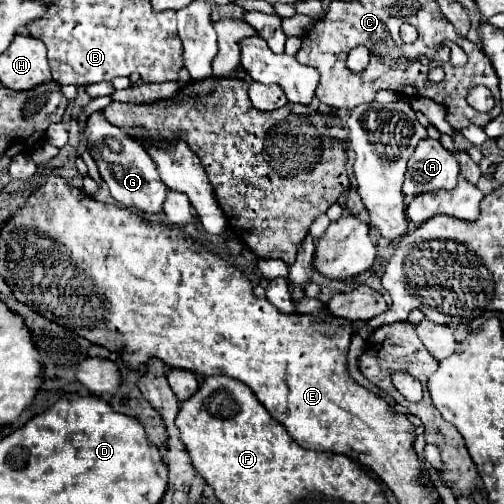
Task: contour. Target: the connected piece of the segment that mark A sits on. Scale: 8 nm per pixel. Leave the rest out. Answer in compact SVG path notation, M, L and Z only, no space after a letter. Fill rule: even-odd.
M422 139L408 159L402 193L404 197L416 197L420 193L454 189L458 183L458 161L448 153L440 141Z

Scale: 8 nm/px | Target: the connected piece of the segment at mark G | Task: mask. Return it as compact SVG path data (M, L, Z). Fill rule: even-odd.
M102 113L90 115L84 127L84 135L88 141L88 153L96 161L98 173L102 181L108 185L110 195L118 203L126 207L134 207L142 213L160 213L168 187L160 181L160 175L156 173L156 165L148 157L144 147L136 139L128 137L122 129L108 123L108 119Z

